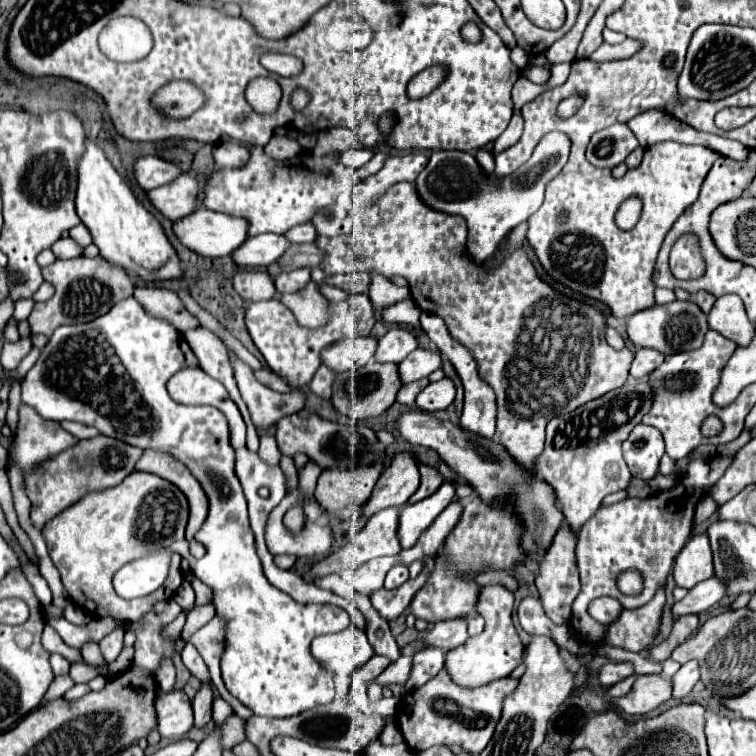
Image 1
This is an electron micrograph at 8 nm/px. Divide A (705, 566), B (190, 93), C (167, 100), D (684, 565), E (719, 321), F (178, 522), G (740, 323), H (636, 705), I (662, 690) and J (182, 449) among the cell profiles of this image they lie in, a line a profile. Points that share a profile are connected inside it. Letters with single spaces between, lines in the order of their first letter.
A D
B C
E G
F
H I
J

